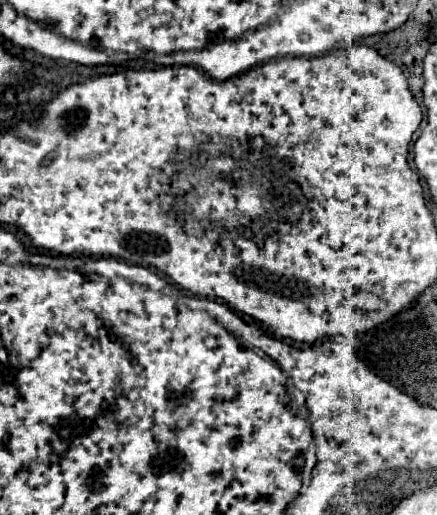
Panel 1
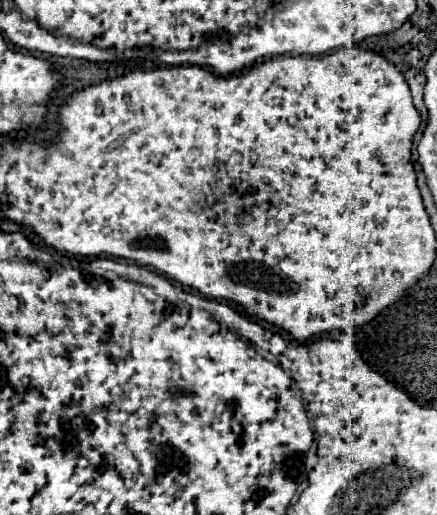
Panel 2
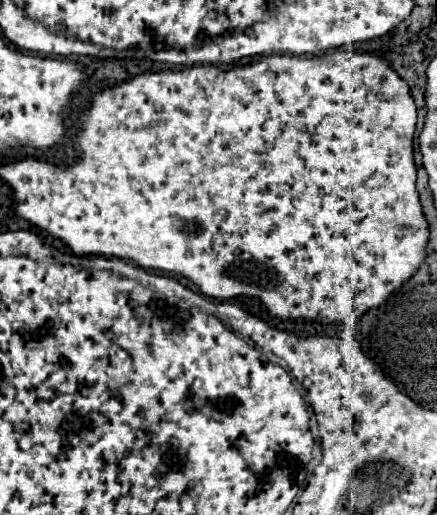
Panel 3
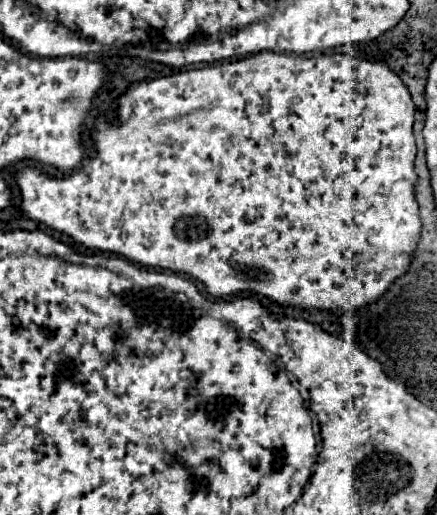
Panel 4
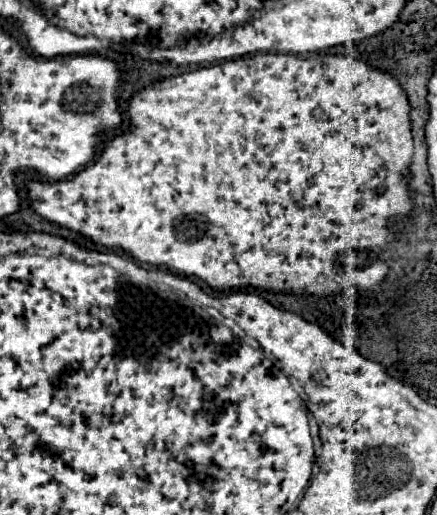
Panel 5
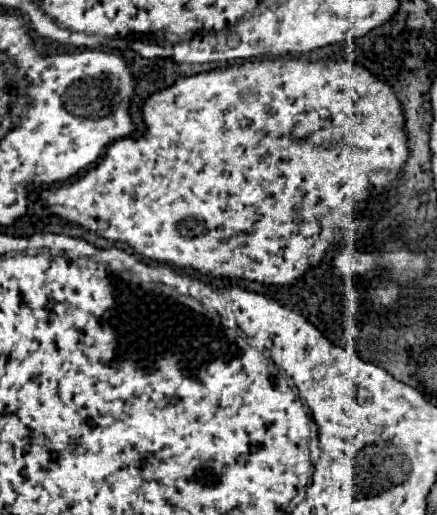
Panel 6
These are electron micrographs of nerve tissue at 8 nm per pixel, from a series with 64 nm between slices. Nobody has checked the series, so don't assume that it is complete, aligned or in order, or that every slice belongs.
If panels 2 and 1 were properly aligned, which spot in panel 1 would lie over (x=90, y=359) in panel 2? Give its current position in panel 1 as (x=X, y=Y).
(x=90, y=359)

